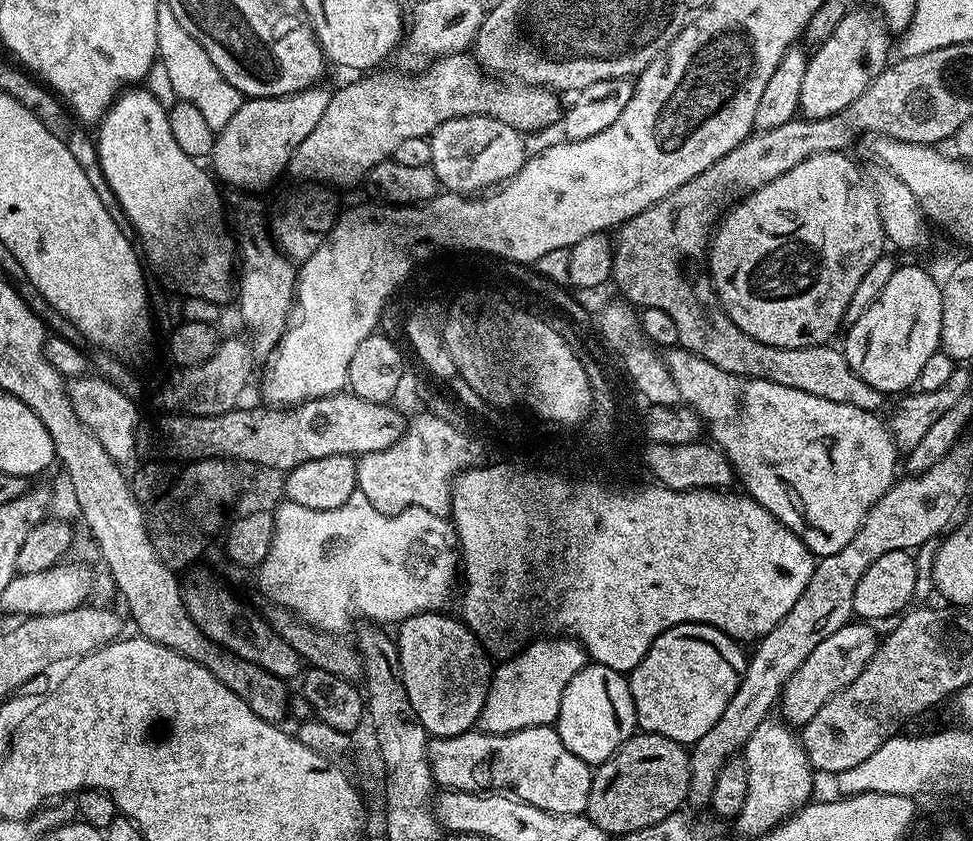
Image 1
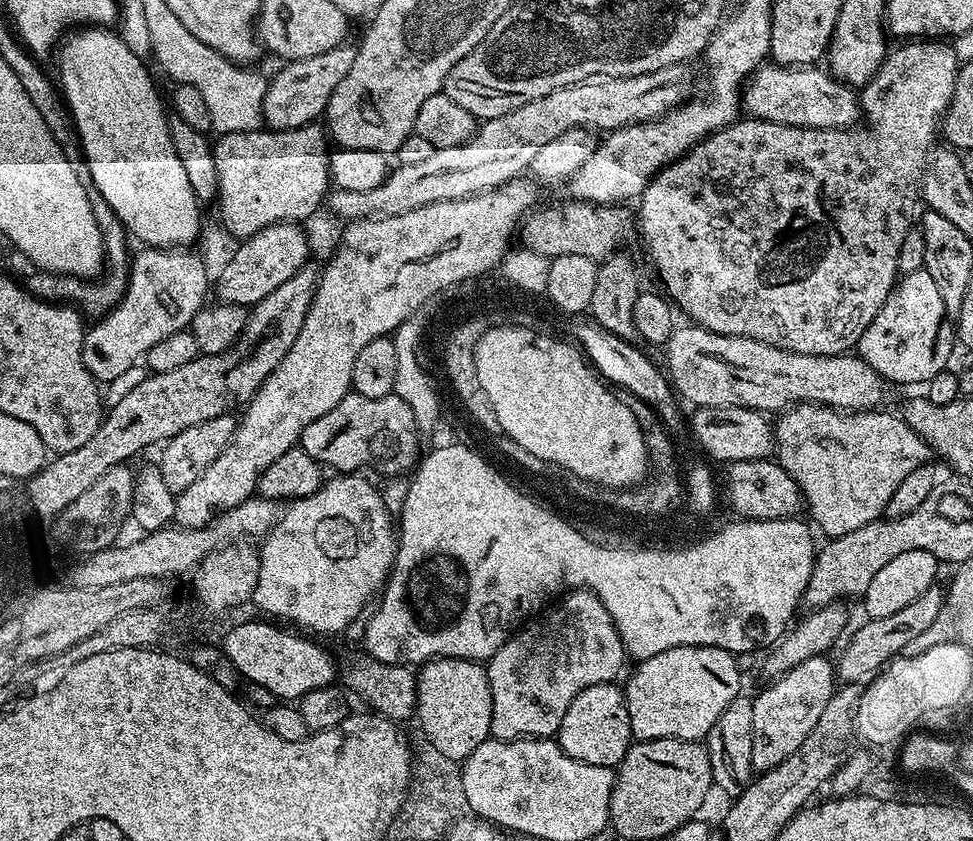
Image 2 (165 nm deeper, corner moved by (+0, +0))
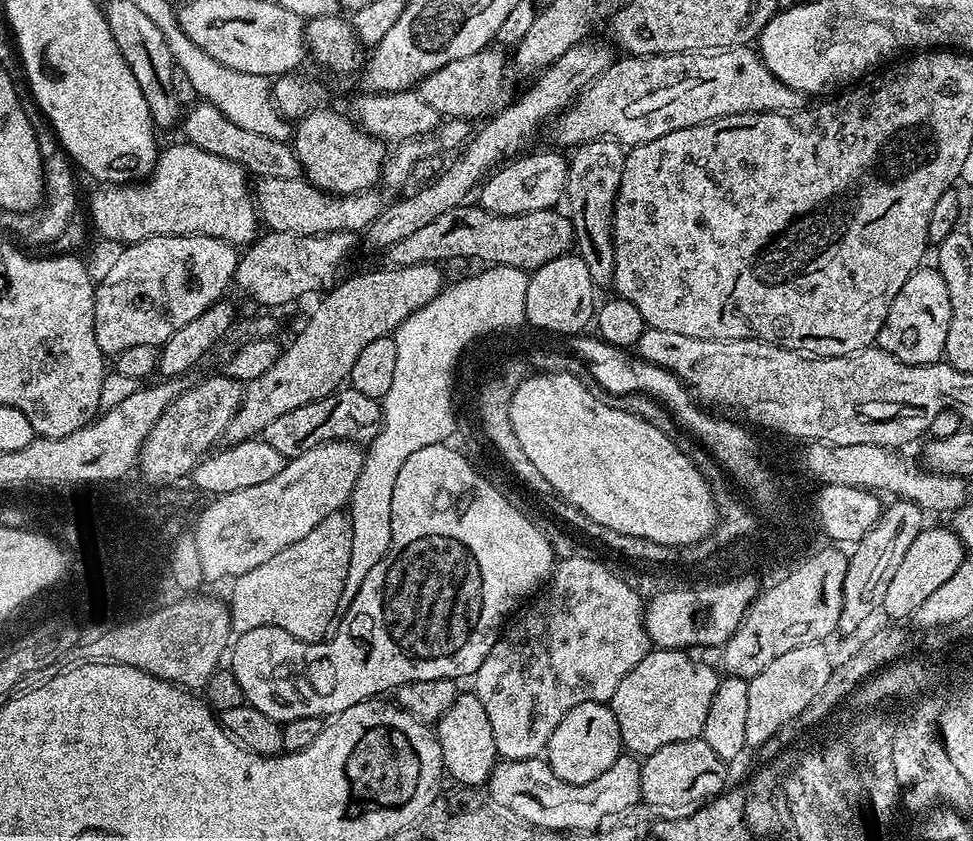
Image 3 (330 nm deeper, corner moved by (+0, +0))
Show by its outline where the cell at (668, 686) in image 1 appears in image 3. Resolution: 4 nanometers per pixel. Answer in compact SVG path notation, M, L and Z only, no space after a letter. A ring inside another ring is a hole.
M656 648L622 678L614 690L610 707L618 718L621 745L629 753L643 758L670 742L695 740L703 737L706 714L721 677L708 664L695 660L695 655L684 650Z

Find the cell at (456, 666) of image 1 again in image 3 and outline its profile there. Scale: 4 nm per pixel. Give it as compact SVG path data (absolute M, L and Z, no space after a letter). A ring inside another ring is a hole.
M475 694L457 695L454 706L434 726L436 739L440 741L444 770L449 777L456 779L457 785L466 788L480 788L487 785L492 770L498 763L494 746L494 730L490 730L490 718L486 718L486 709Z

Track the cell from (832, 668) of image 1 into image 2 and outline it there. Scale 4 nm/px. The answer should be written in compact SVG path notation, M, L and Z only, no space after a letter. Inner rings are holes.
M933 586L926 590L910 606L905 606L898 610L898 614L890 614L890 618L878 618L877 620L865 619L864 625L853 634L847 637L848 645L844 648L844 653L838 660L838 676L844 684L867 685L869 681L875 679L878 673L895 657L899 657L906 642L913 640L922 631L929 629L934 618L938 617L938 612L942 609L945 589L940 586Z

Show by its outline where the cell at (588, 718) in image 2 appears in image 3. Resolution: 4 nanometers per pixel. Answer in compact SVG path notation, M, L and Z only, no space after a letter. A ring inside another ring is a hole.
M591 700L582 702L582 706L574 706L562 722L558 722L558 730L550 734L550 742L546 749L548 765L562 778L562 782L585 784L594 782L598 774L606 774L614 766L614 762L622 755L618 718L614 718L608 704L599 704Z

